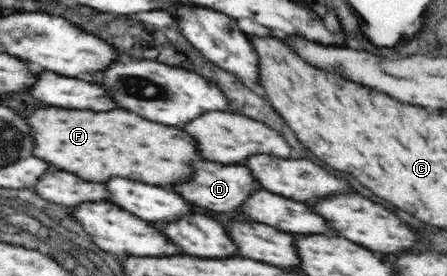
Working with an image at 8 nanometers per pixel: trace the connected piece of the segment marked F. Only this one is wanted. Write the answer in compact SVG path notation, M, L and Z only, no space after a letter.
M42 107L36 109L30 117L26 117L32 139L34 139L34 155L64 169L84 177L86 181L108 181L110 177L126 177L134 181L142 181L148 185L170 185L176 181L184 181L190 177L190 163L198 157L196 145L188 135L176 127L160 125L148 121L136 113L124 109L112 111L90 111L90 109L60 109L60 107Z

